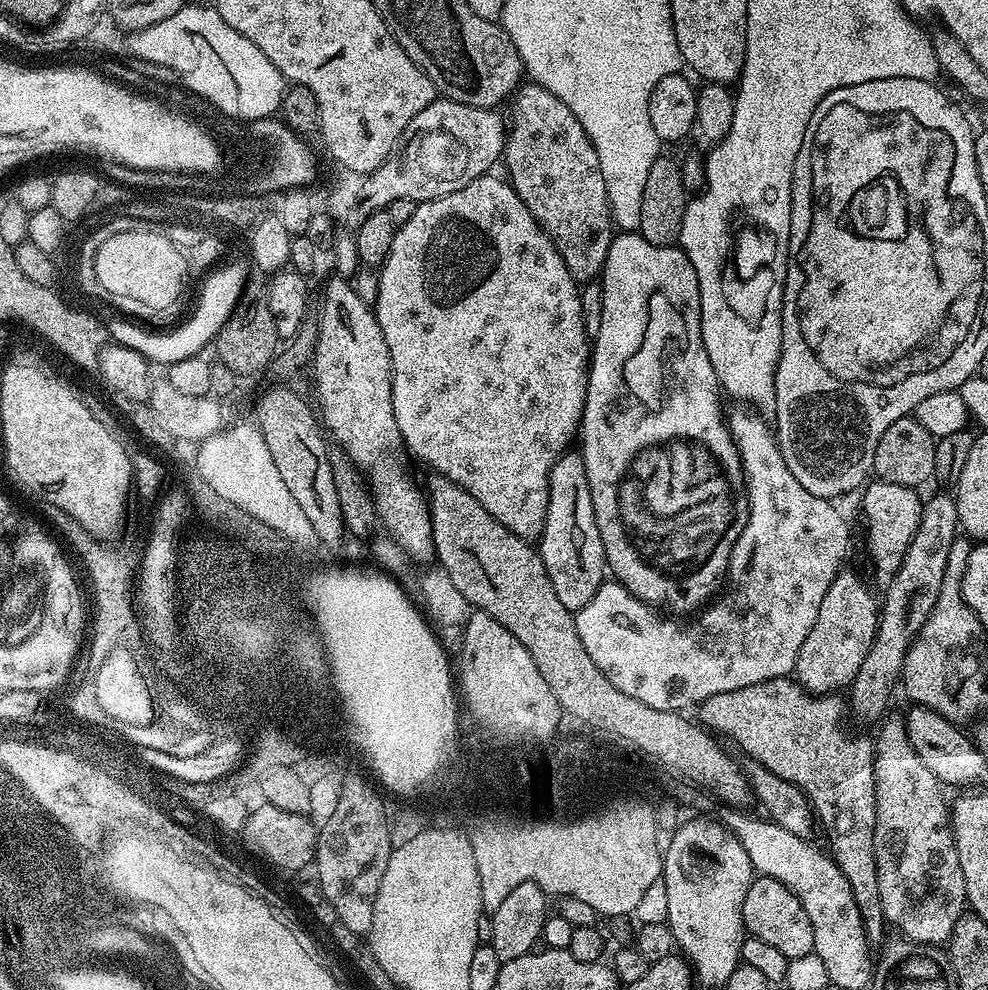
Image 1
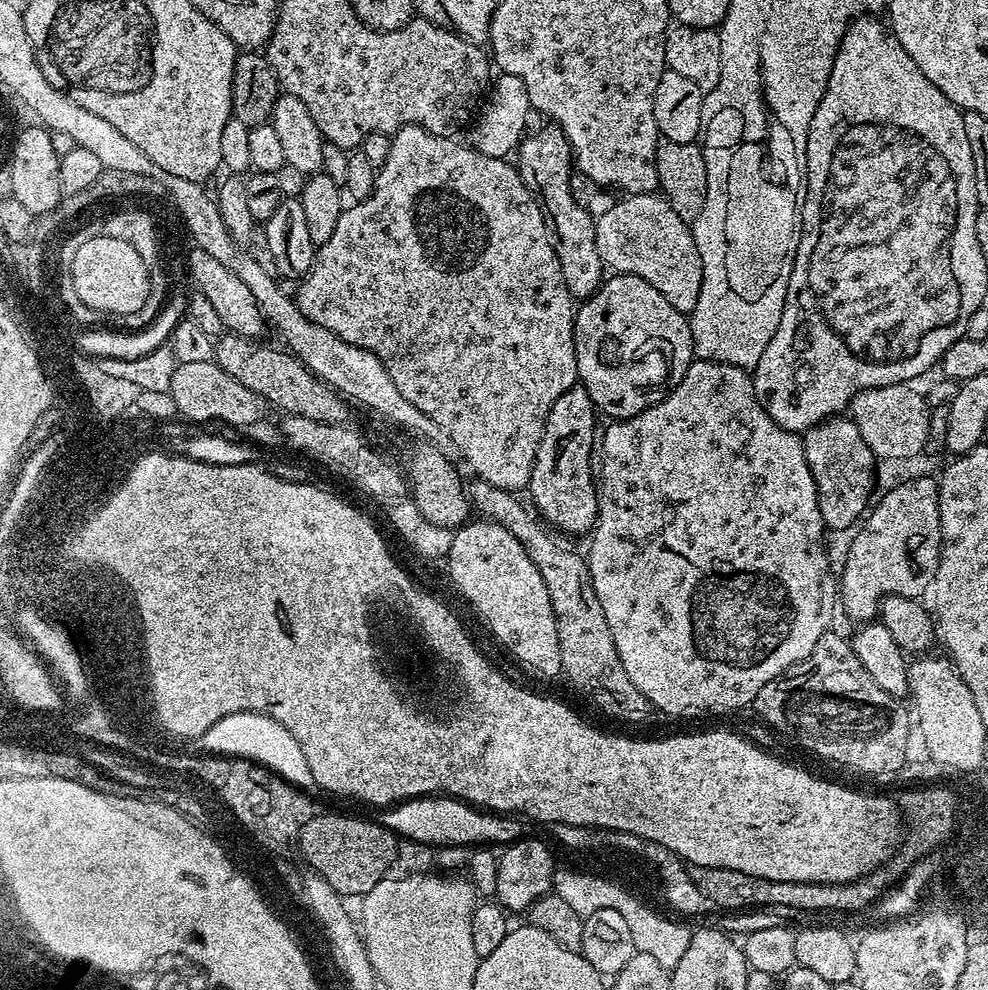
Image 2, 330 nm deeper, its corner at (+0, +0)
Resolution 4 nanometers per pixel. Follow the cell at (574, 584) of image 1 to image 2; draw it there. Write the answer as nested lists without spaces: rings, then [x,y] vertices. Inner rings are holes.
[[[584,387],[566,390],[566,394],[562,394],[554,406],[550,406],[546,430],[534,458],[534,470],[527,487],[536,503],[535,511],[552,528],[554,526],[558,531],[569,532],[572,536],[591,533],[596,527],[596,515],[600,512],[598,480],[594,475],[594,445],[598,440],[596,420],[596,407]]]

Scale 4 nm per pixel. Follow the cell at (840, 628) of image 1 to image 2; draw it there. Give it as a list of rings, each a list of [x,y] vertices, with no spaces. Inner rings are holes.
[[[916,476],[912,484],[896,484],[880,501],[878,500],[871,505],[866,519],[860,524],[858,538],[854,540],[850,552],[846,555],[844,568],[838,573],[839,607],[850,619],[856,620],[855,622],[875,621],[880,604],[886,596],[923,597],[923,592],[925,595],[931,589],[938,574],[942,530],[940,529],[940,486],[937,477]]]

